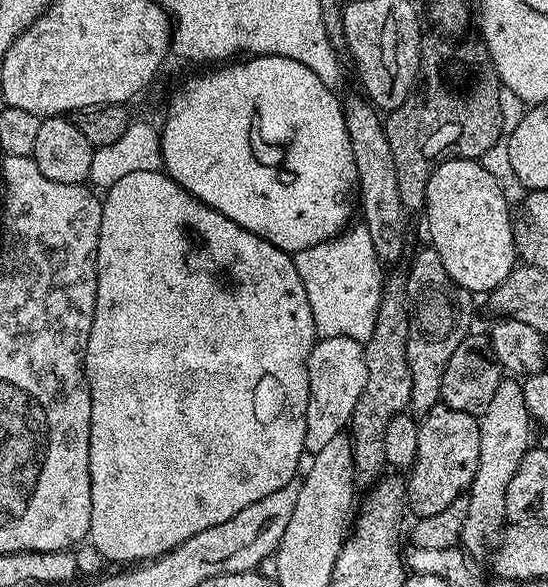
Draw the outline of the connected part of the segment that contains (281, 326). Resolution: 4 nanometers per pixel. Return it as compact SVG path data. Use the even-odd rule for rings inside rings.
M158 170L158 171L154 171L154 172L138 172L138 173L131 173L131 174L127 174L127 176L126 176L126 177L124 177L124 178L122 178L122 179L121 179L121 180L120 180L120 181L117 181L117 182L115 182L115 183L114 183L114 185L113 185L113 186L112 186L112 187L110 187L110 188L107 188L107 191L106 191L106 192L105 192L105 193L104 193L104 194L103 194L103 197L102 197L102 201L103 201L103 203L104 203L104 205L105 205L105 206L104 206L104 208L103 208L103 209L102 209L102 225L101 225L101 226L100 226L100 232L99 232L99 233L98 233L98 257L97 257L97 258L96 258L96 272L97 272L97 273L98 273L98 293L97 293L97 294L96 294L96 301L97 301L97 303L96 303L96 304L95 304L95 305L94 305L94 321L93 321L93 322L92 322L92 328L91 328L91 329L90 329L90 337L89 337L89 338L88 338L88 344L87 344L87 345L86 345L86 349L85 349L85 350L84 350L84 376L86 376L86 378L88 378L88 388L89 388L89 389L90 389L90 445L91 445L91 446L92 446L92 448L91 448L91 449L90 449L90 525L91 525L91 526L92 526L92 528L90 528L90 530L88 530L88 539L89 539L89 540L90 540L90 544L91 544L91 543L92 543L92 547L93 547L93 549L94 549L94 550L96 550L96 551L97 551L97 553L98 553L98 554L100 554L100 555L101 555L101 557L102 557L102 558L104 558L104 559L109 559L109 561L110 561L110 562L112 562L112 563L124 563L124 564L120 564L120 565L143 565L143 564L145 564L145 563L147 563L147 562L149 562L149 561L152 561L152 560L155 560L155 559L156 559L156 558L157 558L157 556L162 556L162 555L165 555L165 553L166 553L166 552L167 552L167 551L170 551L170 550L172 550L172 548L173 548L173 547L177 547L177 546L178 546L178 545L182 545L182 544L183 544L183 543L185 543L185 542L186 542L186 541L190 541L190 537L194 537L194 536L195 536L195 535L197 535L197 534L198 534L198 533L202 533L202 529L214 529L214 525L222 525L222 521L230 521L230 517L234 517L234 513L242 513L242 509L246 509L246 505L254 505L254 501L262 501L262 497L266 497L266 496L267 496L267 495L269 495L269 493L275 493L275 491L277 491L277 490L278 490L278 489L282 489L282 488L283 488L283 487L284 487L284 486L286 486L286 485L287 485L287 484L288 484L288 483L291 483L291 482L293 482L293 480L295 480L295 479L296 479L296 478L297 478L297 476L296 476L296 470L298 470L298 469L299 469L299 467L300 467L300 458L302 458L302 457L304 457L304 458L305 458L305 455L306 455L306 452L305 452L305 450L304 450L304 442L305 442L305 441L306 441L306 405L307 405L307 404L308 404L308 398L309 398L309 397L310 397L310 381L309 381L309 380L308 380L308 358L309 358L309 357L310 357L310 353L311 353L311 352L312 352L312 346L313 346L313 345L314 345L314 344L316 344L316 342L318 342L318 336L317 336L317 334L316 334L316 326L315 326L315 325L314 325L314 313L310 313L310 301L306 301L306 288L304 288L304 287L303 287L303 285L302 285L302 277L298 277L298 269L294 269L294 261L293 261L293 260L292 260L292 255L291 255L291 254L289 254L289 252L287 252L287 251L283 251L283 250L282 250L282 249L278 249L278 248L277 248L277 247L275 247L275 246L274 246L274 245L270 245L270 241L266 241L266 240L265 240L265 239L263 239L263 238L262 238L262 237L258 237L258 236L257 236L257 235L255 235L255 234L254 234L254 233L250 233L250 232L249 232L249 231L247 231L247 230L246 230L246 229L242 229L242 225L238 225L238 224L237 224L237 223L229 223L229 221L228 221L228 219L227 219L227 218L226 218L226 217L225 217L225 216L224 216L224 215L223 215L223 214L222 214L222 213L218 213L218 212L217 212L217 211L216 211L216 210L214 210L214 208L213 208L213 207L211 207L211 206L210 206L210 205L206 205L206 204L205 204L205 203L203 203L203 202L202 202L202 201L198 201L198 200L197 200L197 199L193 199L193 198L191 198L191 197L190 197L190 196L189 196L189 194L188 194L188 191L187 191L187 190L186 190L186 189L182 189L182 185L178 185L178 184L177 184L177 183L175 183L175 182L174 182L174 180L173 180L173 179L172 179L172 178L170 178L170 177L169 177L169 176L168 176L168 174L167 174L167 173L165 173L165 172L164 172L164 171L163 171L163 170Z

